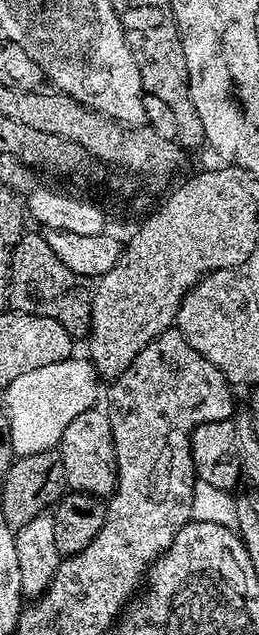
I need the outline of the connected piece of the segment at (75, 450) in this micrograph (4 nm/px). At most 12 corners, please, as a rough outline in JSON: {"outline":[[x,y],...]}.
{"outline":[[89,407],[56,450],[66,486],[99,497],[118,487],[109,414]]}

